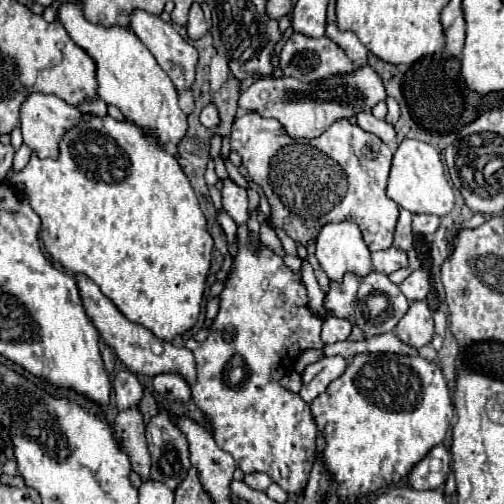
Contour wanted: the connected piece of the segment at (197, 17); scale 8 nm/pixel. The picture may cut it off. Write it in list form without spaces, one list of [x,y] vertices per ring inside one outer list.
[[[194,2],[192,8],[190,8],[190,20],[188,20],[186,28],[188,28],[190,38],[200,38],[200,36],[204,36],[208,32],[208,22],[206,22],[204,12],[202,12],[198,2]]]

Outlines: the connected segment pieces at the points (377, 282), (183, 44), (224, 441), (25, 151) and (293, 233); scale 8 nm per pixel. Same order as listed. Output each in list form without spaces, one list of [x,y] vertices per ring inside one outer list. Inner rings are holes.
[[[372,272],[372,274],[364,276],[364,278],[354,276],[354,274],[346,274],[346,278],[342,282],[332,282],[330,284],[330,292],[326,294],[326,308],[332,310],[334,316],[348,318],[350,322],[356,322],[362,328],[364,336],[372,338],[372,336],[390,332],[398,324],[398,318],[402,318],[402,314],[406,314],[406,310],[410,308],[410,304],[406,300],[406,296],[400,292],[400,288],[394,282],[390,282],[386,274]],[[372,294],[384,294],[388,298],[388,302],[390,302],[390,308],[384,314],[376,316],[376,318],[372,318],[370,312],[368,312],[368,308],[366,308],[366,298],[372,296]]]
[[[134,10],[130,16],[130,26],[134,30],[134,34],[142,40],[142,44],[154,54],[154,58],[158,60],[158,64],[162,66],[162,70],[168,72],[170,80],[174,82],[174,86],[178,90],[190,90],[190,86],[194,84],[194,74],[196,74],[196,62],[198,62],[198,52],[196,48],[184,40],[172,24],[162,22],[158,16],[152,16],[144,10]]]
[[[246,224],[238,226],[238,240],[240,250],[232,266],[232,276],[220,294],[220,312],[210,326],[208,338],[204,342],[186,342],[186,348],[194,354],[198,364],[198,380],[192,386],[192,400],[204,412],[216,444],[234,456],[236,466],[244,474],[264,472],[286,492],[300,494],[306,488],[314,464],[318,430],[310,406],[302,402],[300,394],[284,390],[280,386],[280,378],[292,370],[292,364],[300,352],[324,346],[320,340],[322,320],[310,312],[306,288],[300,282],[300,276],[288,270],[284,260],[272,250],[262,246],[256,252],[256,246],[248,242]],[[286,314],[294,318],[286,320]]]
[[[22,144],[22,146],[20,146],[20,150],[14,154],[12,170],[22,170],[22,166],[26,166],[26,162],[30,160],[30,154],[32,154],[32,150],[30,150],[26,144]]]
[[[256,112],[238,116],[230,136],[248,176],[262,186],[270,202],[272,216],[266,220],[270,228],[284,230],[298,246],[308,246],[326,222],[348,220],[360,226],[370,252],[392,246],[400,206],[386,196],[392,150],[378,136],[342,118],[318,138],[294,140],[282,132],[278,120],[262,118]]]

